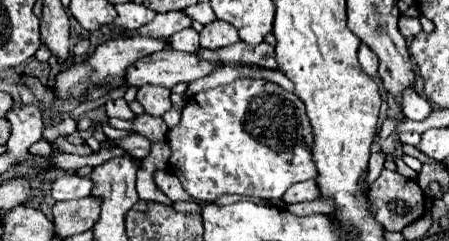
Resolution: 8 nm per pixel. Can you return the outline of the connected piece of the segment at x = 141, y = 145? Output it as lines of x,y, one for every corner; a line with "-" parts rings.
130,134
130,136
126,136
126,138
112,140
112,144
120,146
122,150
126,150
130,156
134,156
134,158
138,158
138,160
146,158
148,152
150,152
150,142
148,142
146,138
138,138
138,136
134,136
134,134

